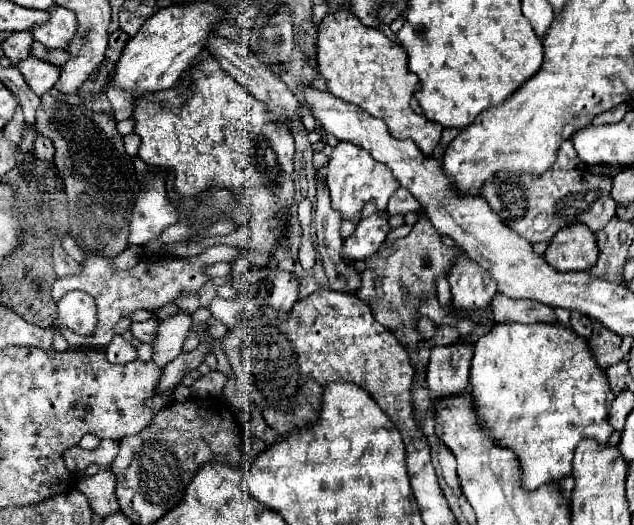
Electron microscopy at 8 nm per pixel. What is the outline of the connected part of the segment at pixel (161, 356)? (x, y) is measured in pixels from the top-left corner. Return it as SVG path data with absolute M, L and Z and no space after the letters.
M179 312L173 318L159 322L159 334L153 344L153 362L157 366L165 366L181 352L189 328L191 316L185 312Z

